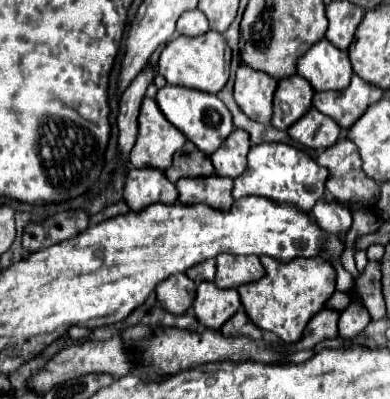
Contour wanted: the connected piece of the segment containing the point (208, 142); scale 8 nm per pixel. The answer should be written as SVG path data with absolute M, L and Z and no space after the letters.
M167 84L165 88L161 88L157 92L157 104L159 104L161 112L165 114L165 118L175 128L179 128L187 136L187 140L191 140L207 156L213 154L227 140L227 136L233 132L231 112L227 110L227 106L215 94L199 92L199 90L185 88L185 86Z

